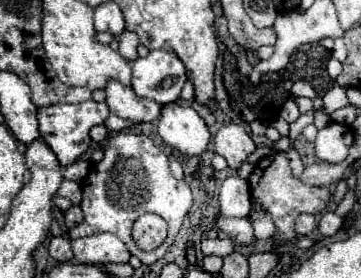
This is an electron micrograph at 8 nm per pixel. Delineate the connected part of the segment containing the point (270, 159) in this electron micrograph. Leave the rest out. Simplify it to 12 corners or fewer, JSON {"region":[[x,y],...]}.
{"region":[[284,153],[264,157],[248,179],[280,239],[300,213],[318,215],[332,193],[292,175]]}

